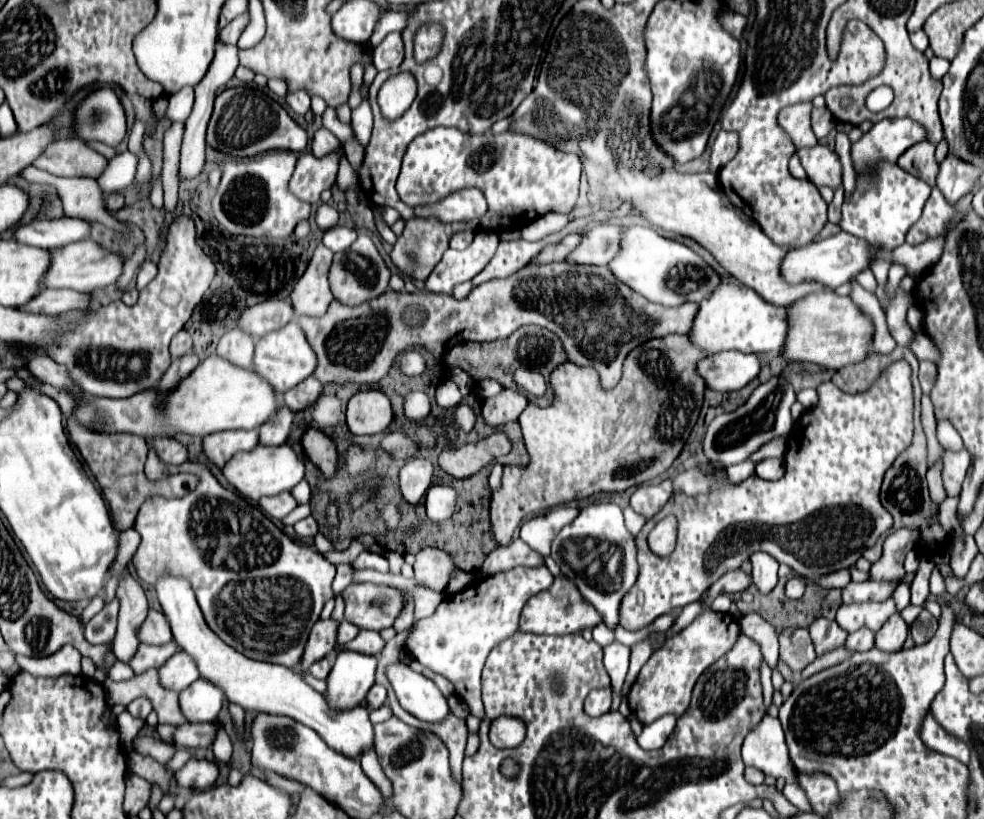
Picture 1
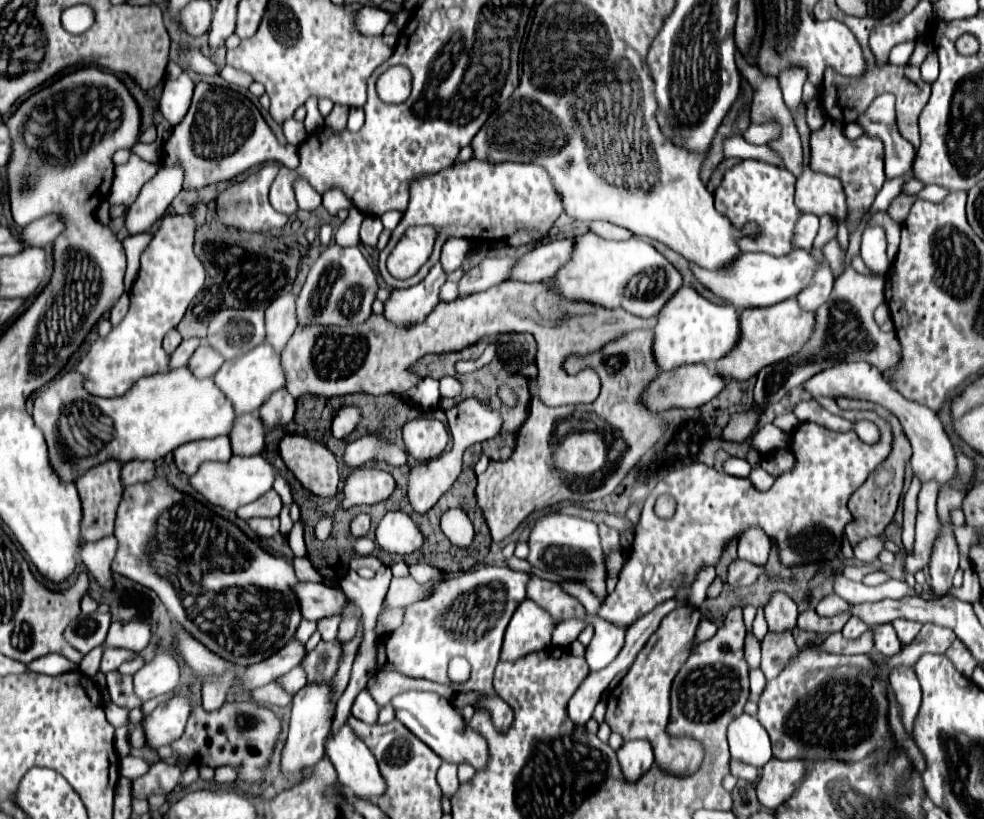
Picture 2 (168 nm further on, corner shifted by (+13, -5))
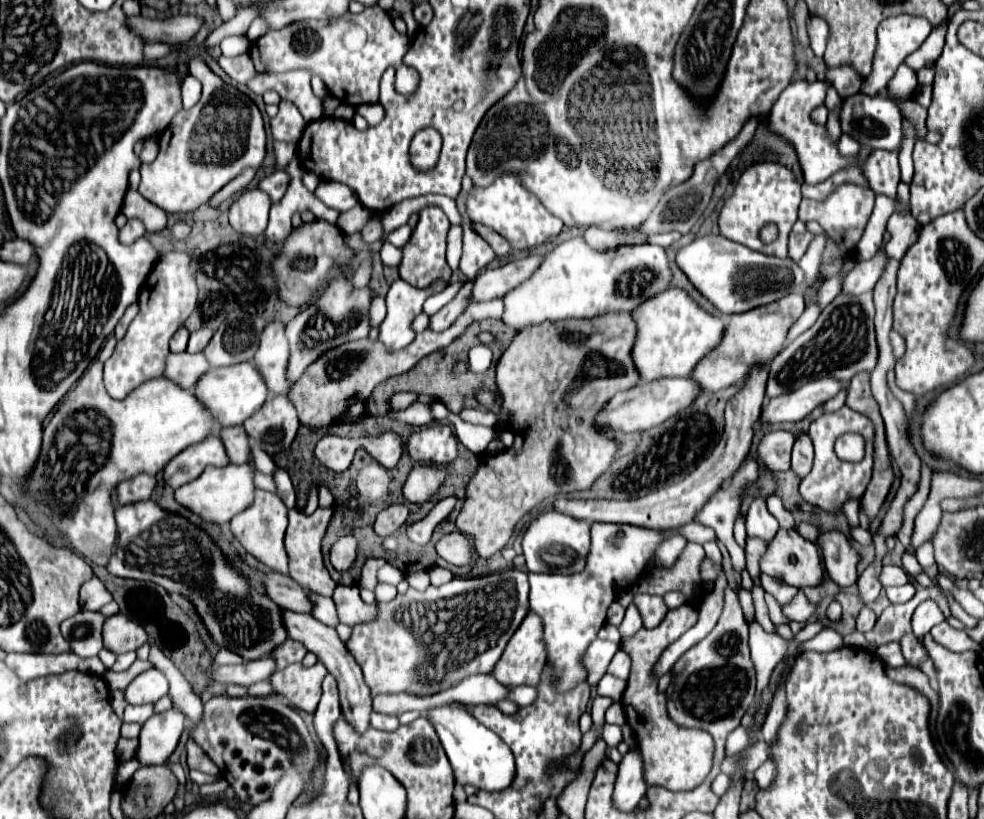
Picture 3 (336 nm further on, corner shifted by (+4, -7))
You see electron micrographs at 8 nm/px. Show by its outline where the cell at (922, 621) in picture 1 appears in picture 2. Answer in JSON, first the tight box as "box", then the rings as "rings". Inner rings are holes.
{"box":[892,620,922,644],"rings":[[[896,620],[896,622],[892,622],[892,626],[898,632],[898,638],[900,638],[902,644],[912,642],[916,638],[916,634],[920,632],[920,628],[922,628],[920,622],[912,622],[912,620]]]}

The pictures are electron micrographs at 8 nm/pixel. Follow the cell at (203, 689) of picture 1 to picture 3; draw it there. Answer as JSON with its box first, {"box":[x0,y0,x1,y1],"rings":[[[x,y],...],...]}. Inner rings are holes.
{"box":[137,708,187,766],"rings":[[[175,708],[151,716],[139,734],[137,760],[141,760],[143,766],[165,764],[179,744],[185,730],[185,720],[187,716]]]}

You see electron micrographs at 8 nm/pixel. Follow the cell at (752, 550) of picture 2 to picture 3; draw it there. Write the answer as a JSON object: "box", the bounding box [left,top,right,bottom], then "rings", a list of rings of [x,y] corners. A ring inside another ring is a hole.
{"box":[747,498,779,544],"rings":[[[765,498],[753,500],[749,512],[747,512],[747,536],[749,538],[761,538],[765,544],[771,544],[779,530],[779,522],[767,512]]]}

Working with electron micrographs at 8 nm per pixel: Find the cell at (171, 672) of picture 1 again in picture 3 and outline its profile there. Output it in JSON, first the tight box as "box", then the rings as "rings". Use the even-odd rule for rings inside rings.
{"box":[125,668,169,704],"rings":[[[149,668],[141,672],[125,690],[125,698],[129,704],[153,704],[159,698],[163,698],[169,690],[167,676],[157,670]]]}

